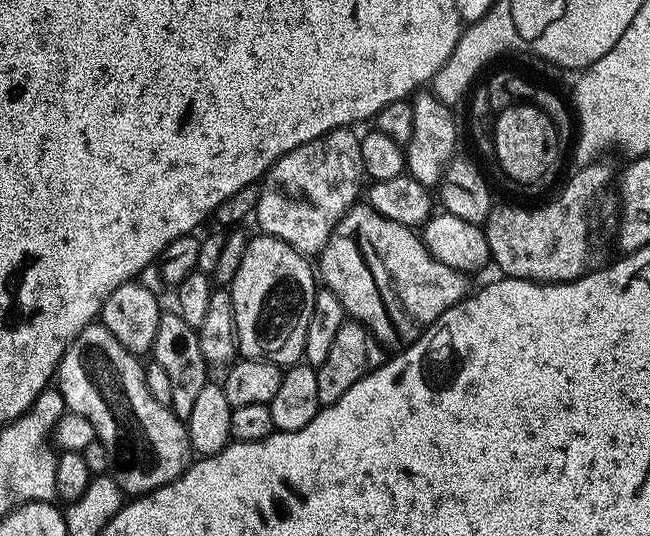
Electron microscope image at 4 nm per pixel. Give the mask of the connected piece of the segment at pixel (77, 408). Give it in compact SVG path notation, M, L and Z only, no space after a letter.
M93 322L87 324L75 338L71 344L68 345L64 351L64 357L60 359L60 366L58 369L58 389L67 404L67 411L76 412L82 418L86 418L90 422L95 439L102 442L102 446L106 446L106 454L110 461L110 475L121 490L121 493L127 494L129 497L139 498L147 496L149 492L155 492L156 489L163 486L163 484L170 484L172 481L184 475L190 467L190 459L193 455L192 443L188 440L188 426L185 421L182 421L173 414L171 407L162 402L154 402L154 394L150 394L150 390L144 381L145 365L139 364L137 357L130 351L126 350L126 346L122 346L122 342L118 342L118 338L114 338L114 334L110 334L110 330L102 322Z

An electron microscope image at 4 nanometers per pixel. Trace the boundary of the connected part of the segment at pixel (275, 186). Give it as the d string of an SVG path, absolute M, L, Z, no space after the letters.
M351 127L336 128L324 136L314 138L294 150L290 150L281 160L268 169L262 180L260 197L256 203L254 220L260 223L259 231L265 236L273 236L286 242L302 255L315 257L326 246L332 227L344 217L345 212L357 203L362 181L362 154L360 136Z

